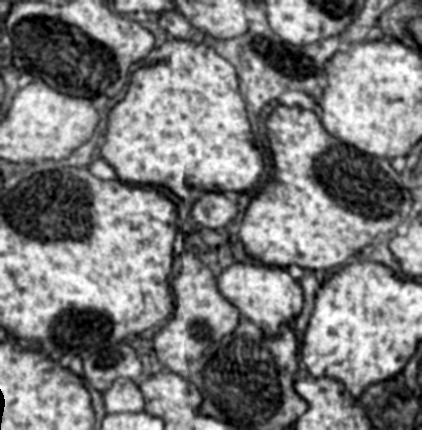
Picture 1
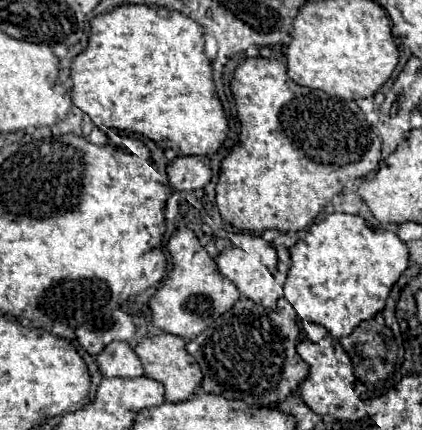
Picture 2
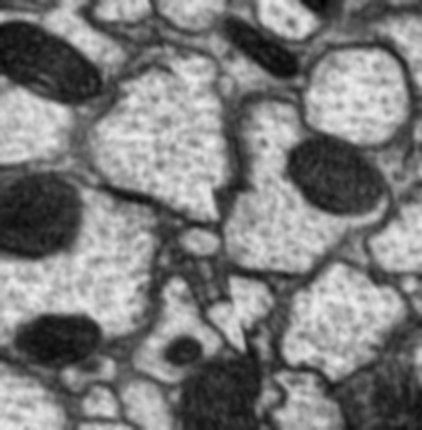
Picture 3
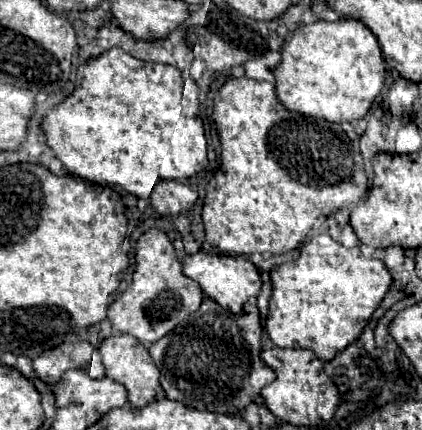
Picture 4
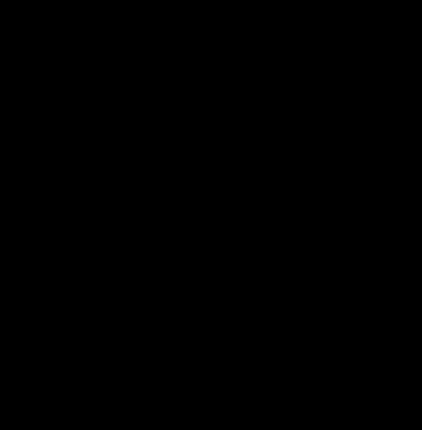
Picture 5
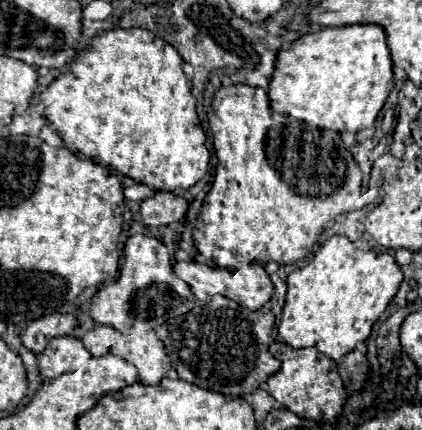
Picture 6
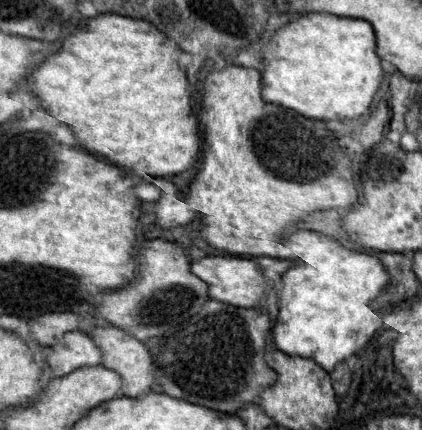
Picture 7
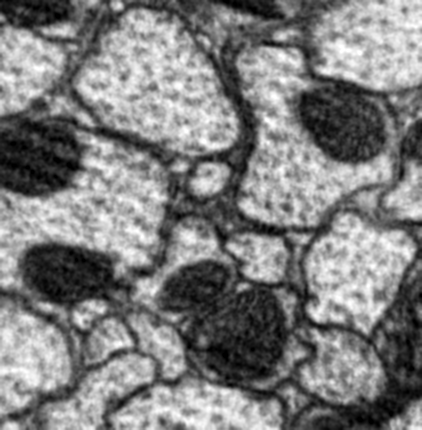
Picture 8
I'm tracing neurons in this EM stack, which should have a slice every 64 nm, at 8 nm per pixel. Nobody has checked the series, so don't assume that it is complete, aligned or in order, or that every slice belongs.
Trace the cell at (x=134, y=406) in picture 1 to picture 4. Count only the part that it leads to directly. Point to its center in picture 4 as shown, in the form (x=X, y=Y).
(x=77, y=387)

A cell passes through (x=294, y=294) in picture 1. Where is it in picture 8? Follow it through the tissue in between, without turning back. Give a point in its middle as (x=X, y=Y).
(x=265, y=258)

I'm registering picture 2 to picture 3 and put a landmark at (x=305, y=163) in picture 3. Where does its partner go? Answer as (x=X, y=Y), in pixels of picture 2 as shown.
(x=291, y=117)

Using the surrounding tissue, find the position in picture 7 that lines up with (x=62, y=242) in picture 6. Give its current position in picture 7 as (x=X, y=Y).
(x=81, y=243)

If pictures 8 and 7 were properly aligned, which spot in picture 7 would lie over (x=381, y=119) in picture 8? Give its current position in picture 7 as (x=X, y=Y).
(x=321, y=142)

